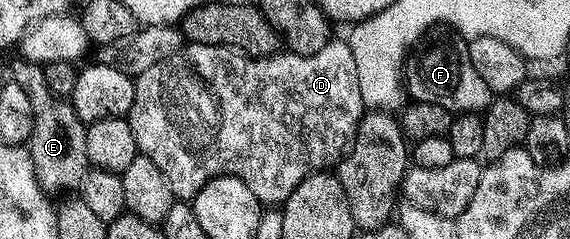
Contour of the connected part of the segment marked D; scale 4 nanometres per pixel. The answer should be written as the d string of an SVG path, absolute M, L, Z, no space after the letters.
M330 40L323 48L319 48L319 52L311 56L278 52L263 58L242 54L240 50L232 46L212 46L191 42L182 45L181 50L175 52L175 56L167 56L167 60L159 60L159 64L147 68L147 72L136 75L133 87L135 88L135 100L131 104L127 117L131 124L131 133L135 135L135 144L138 151L147 155L159 167L159 172L167 176L167 184L171 184L171 192L177 200L191 200L210 180L217 178L220 174L230 174L243 180L243 184L247 184L247 188L255 192L255 196L262 204L284 204L291 196L291 192L299 188L299 184L307 175L336 167L341 162L348 154L353 141L356 140L357 129L367 113L367 108L363 104L363 96L359 92L355 56L351 56L351 48L345 40L341 42Z

